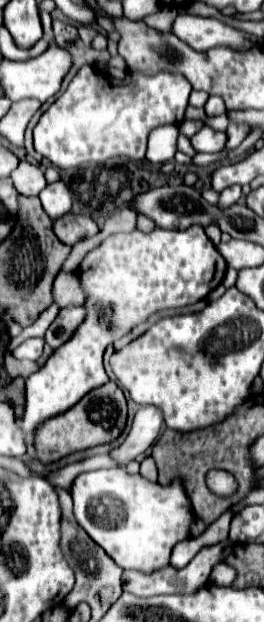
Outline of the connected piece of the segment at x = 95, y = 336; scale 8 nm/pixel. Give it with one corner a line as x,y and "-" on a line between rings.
156,227
152,233
114,233
96,249
88,251
76,271
86,295
84,323
80,323
80,329
64,347
58,347
46,359
40,371
26,379
26,413
22,429
28,445
32,445
38,423
64,413
88,391
108,383
102,355
118,333
134,329
156,311
184,307
204,299
222,283
224,271
226,261
202,227
188,227
184,231

